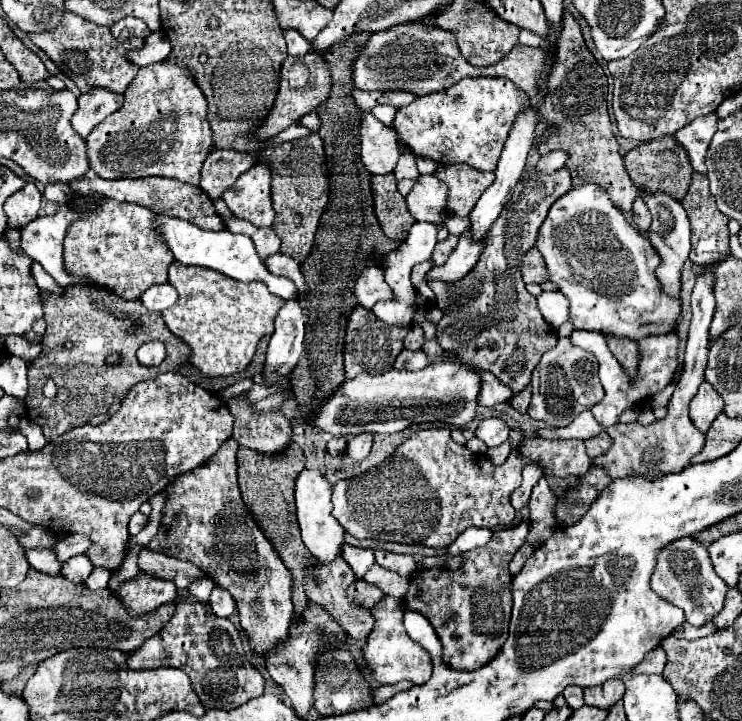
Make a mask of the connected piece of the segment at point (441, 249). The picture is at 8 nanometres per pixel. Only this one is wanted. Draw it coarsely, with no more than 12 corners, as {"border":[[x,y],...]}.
{"border":[[448,234],[438,242],[432,254],[436,266],[446,264],[450,252],[458,244],[458,236]]}

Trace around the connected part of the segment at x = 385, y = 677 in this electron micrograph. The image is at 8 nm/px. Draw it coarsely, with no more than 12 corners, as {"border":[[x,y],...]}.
{"border":[[402,602],[370,608],[362,648],[378,684],[426,684],[432,660],[404,632]]}

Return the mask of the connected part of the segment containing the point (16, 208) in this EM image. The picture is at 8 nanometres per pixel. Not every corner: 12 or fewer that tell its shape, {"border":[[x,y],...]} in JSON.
{"border":[[24,184],[4,204],[8,226],[22,228],[38,216],[40,190]]}

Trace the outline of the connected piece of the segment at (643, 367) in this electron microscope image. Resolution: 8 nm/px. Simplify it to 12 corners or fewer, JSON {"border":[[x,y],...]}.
{"border":[[572,332],[572,344],[600,362],[604,398],[592,408],[606,430],[646,394],[670,384],[678,334],[638,340],[632,378],[598,332]]}

